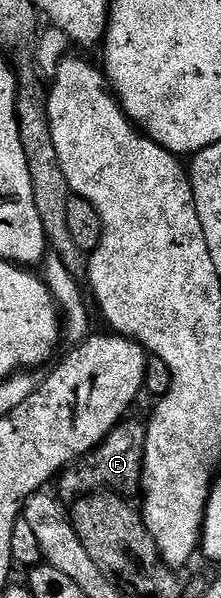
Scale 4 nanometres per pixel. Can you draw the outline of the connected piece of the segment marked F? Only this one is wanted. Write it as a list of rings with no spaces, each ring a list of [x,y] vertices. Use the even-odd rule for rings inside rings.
[[[142,420],[130,421],[116,425],[114,431],[96,449],[92,449],[86,457],[80,457],[74,465],[63,470],[57,486],[59,485],[58,492],[64,498],[75,499],[92,491],[131,495],[134,489],[136,492],[140,488],[143,480],[143,452],[147,442],[147,426]]]

